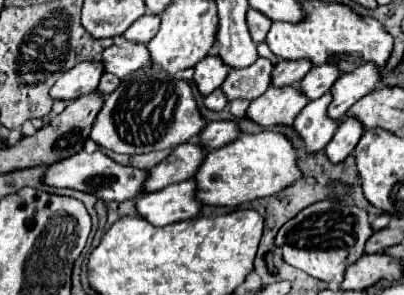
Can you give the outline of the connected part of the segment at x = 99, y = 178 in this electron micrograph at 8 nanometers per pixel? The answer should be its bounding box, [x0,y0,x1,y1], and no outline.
[43,151,147,201]

